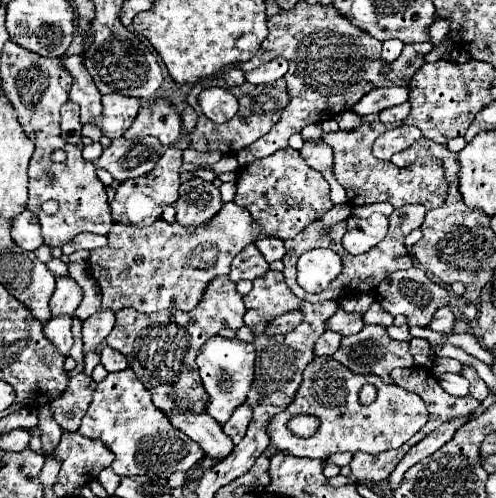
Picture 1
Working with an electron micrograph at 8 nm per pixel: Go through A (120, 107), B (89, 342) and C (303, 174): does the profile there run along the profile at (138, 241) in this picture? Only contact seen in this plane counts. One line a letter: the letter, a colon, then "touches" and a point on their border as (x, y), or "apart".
A: apart
B: touches (107, 309)
C: touches (250, 216)

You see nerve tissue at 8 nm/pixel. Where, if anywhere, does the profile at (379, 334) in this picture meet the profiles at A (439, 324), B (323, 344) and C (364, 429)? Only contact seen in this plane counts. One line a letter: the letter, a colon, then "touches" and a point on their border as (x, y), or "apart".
A: apart
B: touches (338, 347)
C: touches (362, 373)

